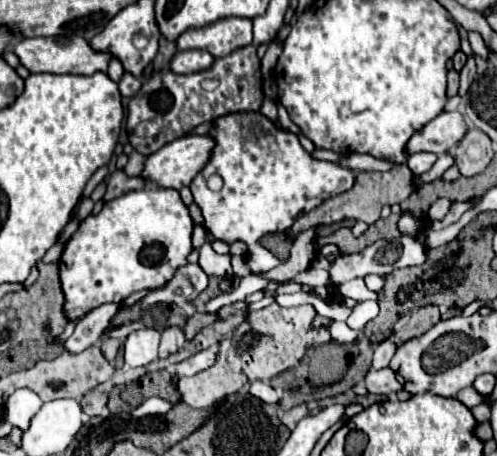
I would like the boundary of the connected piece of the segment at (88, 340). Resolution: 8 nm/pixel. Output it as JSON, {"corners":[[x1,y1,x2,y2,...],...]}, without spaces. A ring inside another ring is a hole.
{"corners":[[106,303,106,305,92,309,90,313,86,313,84,319,76,325,76,329,74,329,72,337,68,339,68,343,64,345,64,349,68,349,70,353,74,353,74,351,80,353,86,347,94,345,96,339,102,335,102,331,110,325,110,319,118,309,120,309,118,303]]}

